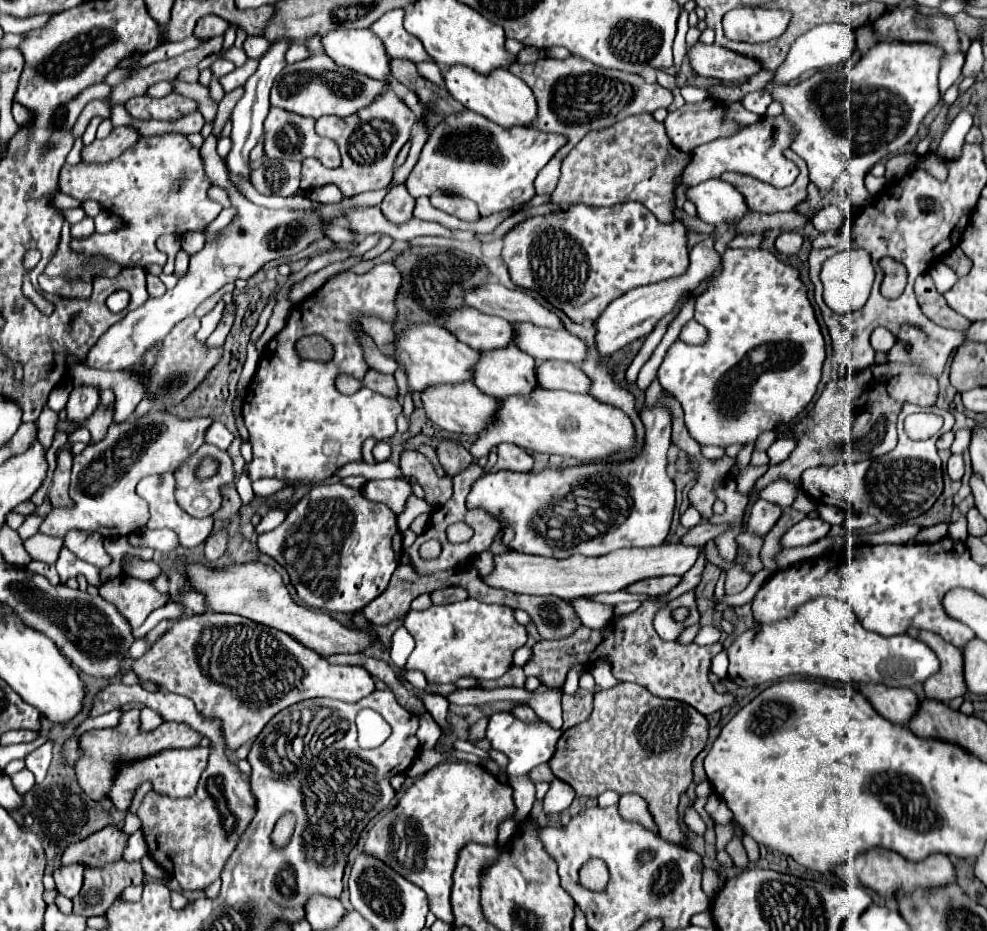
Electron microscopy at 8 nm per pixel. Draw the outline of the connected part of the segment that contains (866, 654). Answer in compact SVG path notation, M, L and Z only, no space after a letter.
M816 599L808 605L804 603L794 617L782 619L772 625L758 625L754 629L744 631L742 635L734 637L732 645L728 647L728 677L738 679L738 685L750 687L760 685L768 681L776 681L790 675L800 677L820 677L830 681L844 681L844 683L882 683L888 687L912 687L914 683L924 683L928 677L936 675L940 671L938 657L918 639L912 639L908 635L894 635L894 637L882 637L878 633L866 631L860 621L856 619L854 611L844 603L836 599Z

